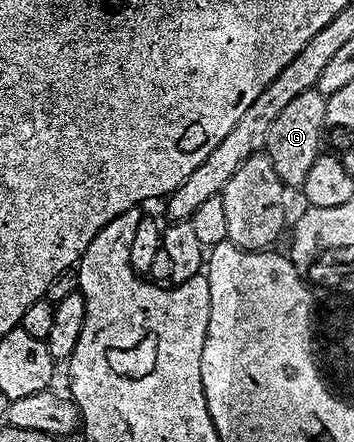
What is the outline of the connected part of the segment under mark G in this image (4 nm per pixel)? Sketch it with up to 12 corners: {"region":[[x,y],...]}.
{"region":[[299,93],[265,151],[286,188],[304,188],[322,154],[326,96]]}

